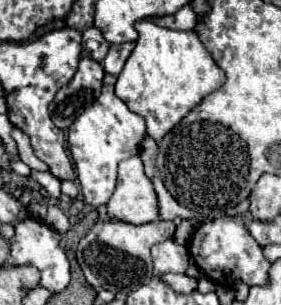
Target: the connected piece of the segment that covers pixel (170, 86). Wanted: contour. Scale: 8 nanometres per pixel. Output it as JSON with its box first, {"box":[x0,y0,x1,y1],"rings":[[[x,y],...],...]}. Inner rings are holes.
{"box":[115,20,225,142],"rings":[[[137,20],[135,30],[139,32],[139,38],[117,78],[115,94],[131,112],[145,118],[147,136],[161,142],[163,136],[197,104],[201,104],[207,94],[223,86],[225,72],[215,64],[193,30],[171,30],[149,20]]]}

